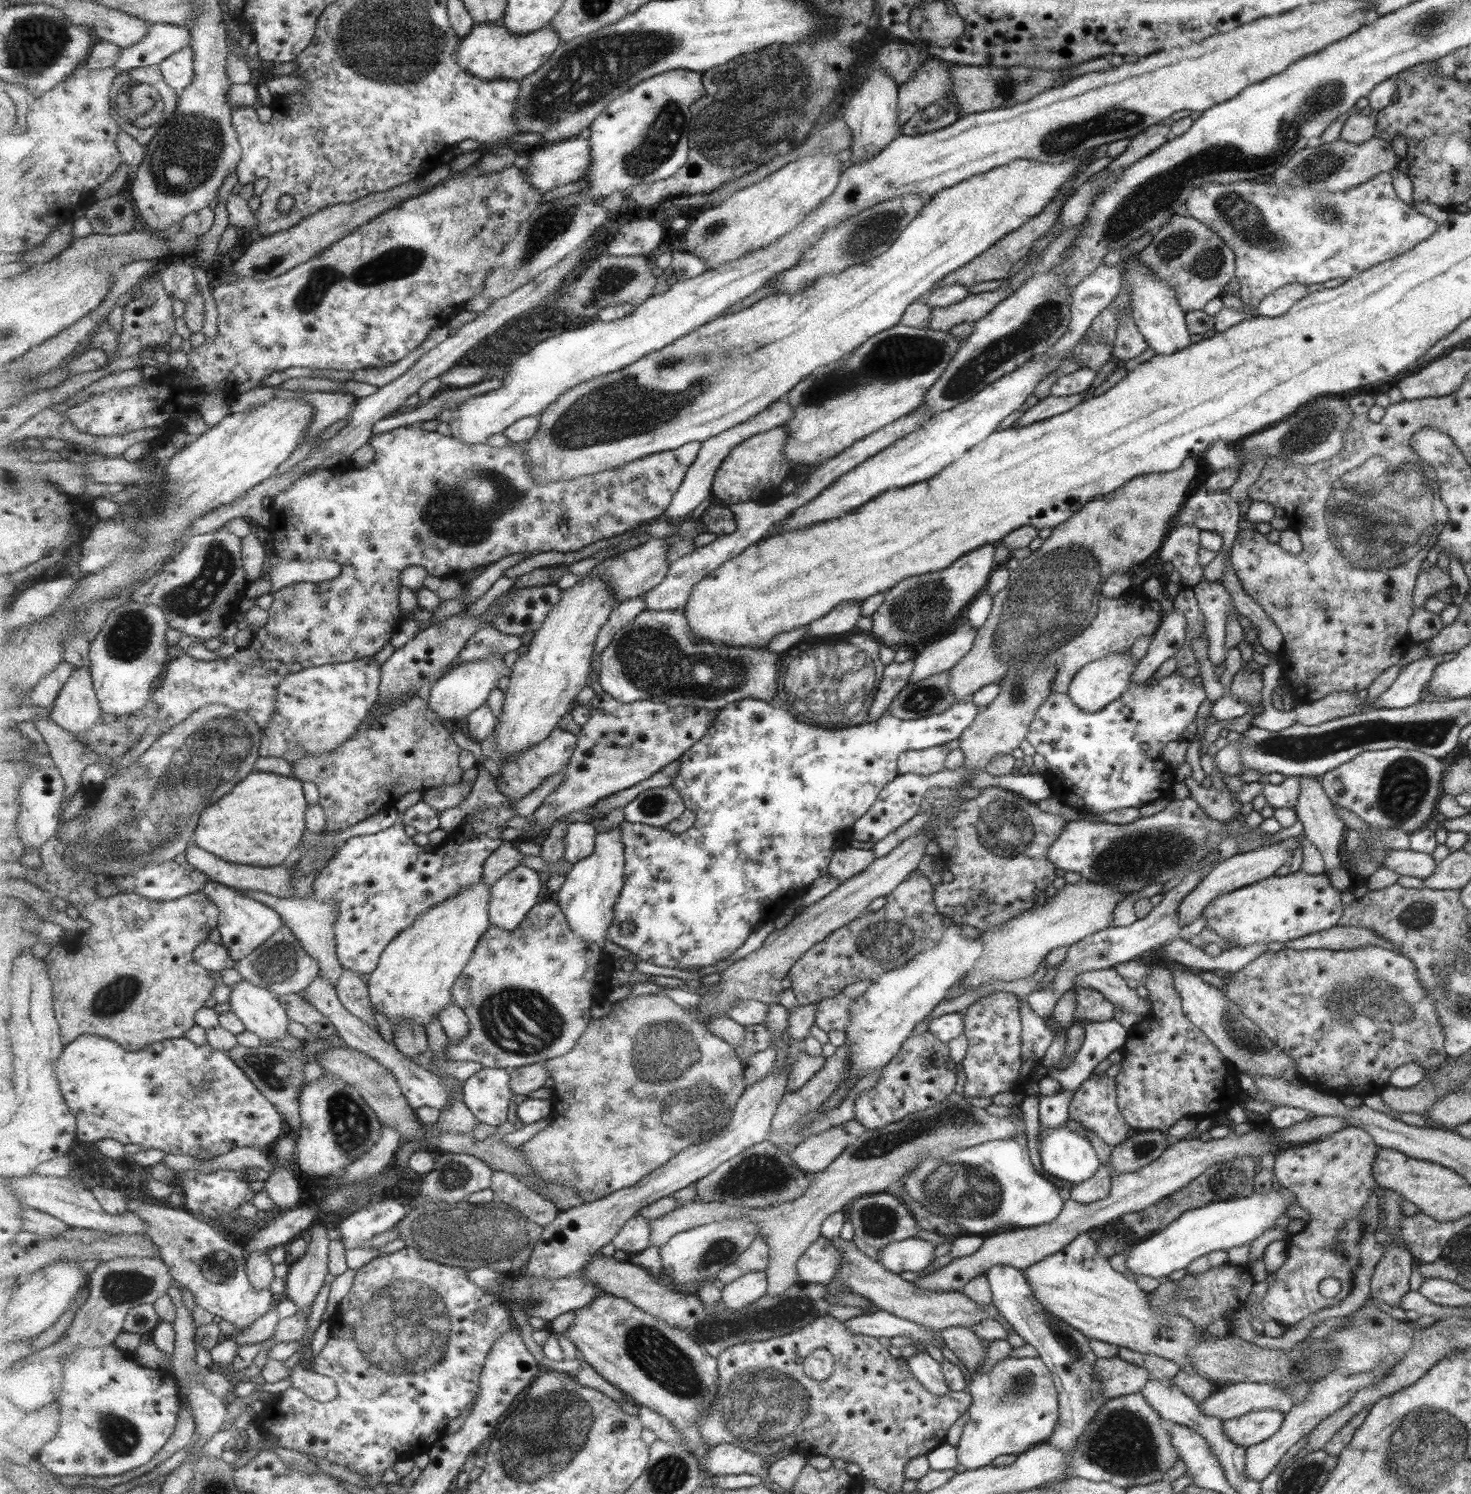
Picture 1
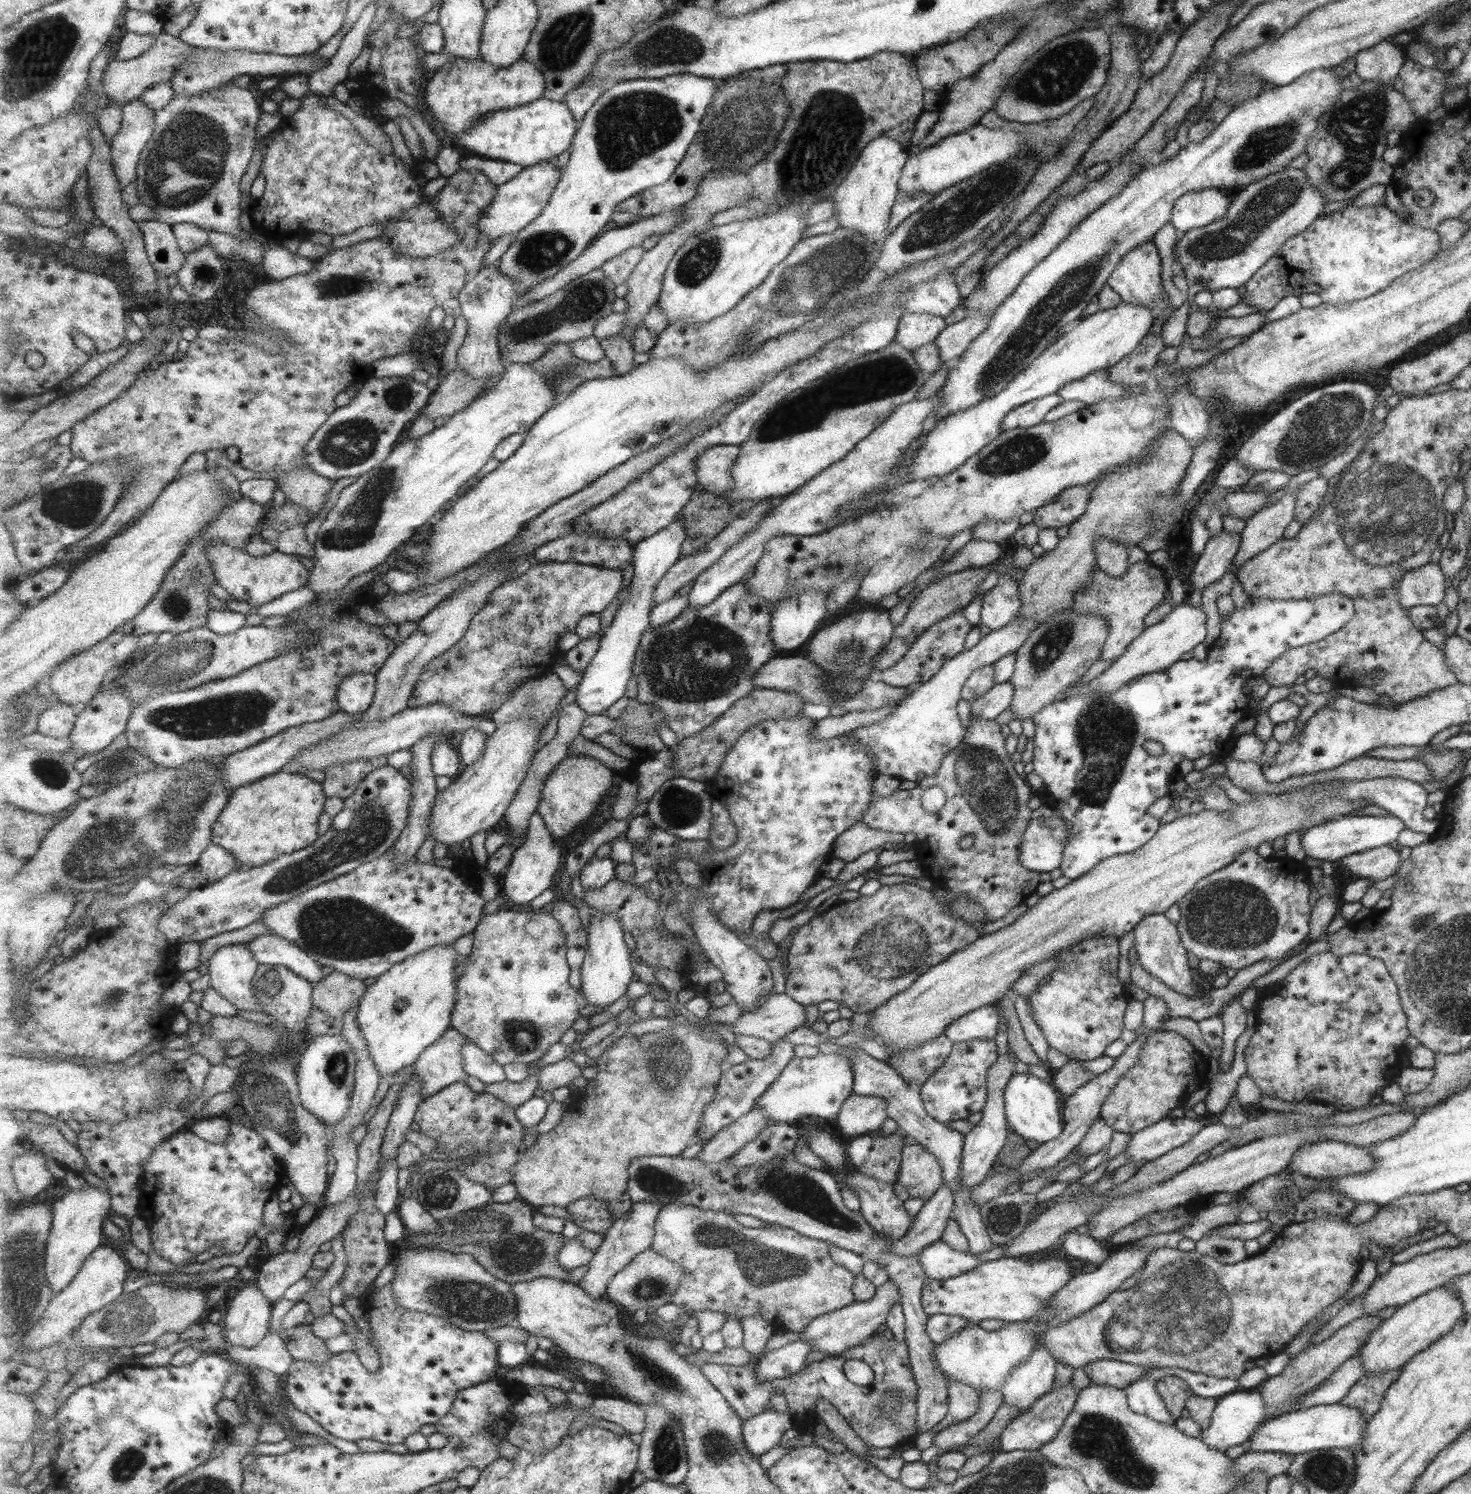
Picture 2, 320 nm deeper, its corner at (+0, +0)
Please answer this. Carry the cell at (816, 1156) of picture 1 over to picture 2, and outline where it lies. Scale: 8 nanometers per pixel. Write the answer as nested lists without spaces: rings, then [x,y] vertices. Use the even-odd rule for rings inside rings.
[[[852,1093],[836,1115],[835,1124],[843,1139],[854,1139],[873,1131],[878,1132],[887,1117],[885,1102],[881,1098]]]

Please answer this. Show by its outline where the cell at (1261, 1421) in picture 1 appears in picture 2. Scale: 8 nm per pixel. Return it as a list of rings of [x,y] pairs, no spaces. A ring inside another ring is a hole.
[[[1341,1403],[1310,1406],[1285,1412],[1277,1418],[1265,1421],[1262,1426],[1257,1425],[1244,1444],[1251,1451],[1288,1455],[1328,1448],[1352,1449],[1362,1441],[1366,1423],[1362,1412],[1355,1407],[1343,1406]]]

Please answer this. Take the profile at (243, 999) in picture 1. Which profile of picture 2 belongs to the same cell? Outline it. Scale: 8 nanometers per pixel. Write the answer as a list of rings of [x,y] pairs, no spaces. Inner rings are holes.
[[[245,943],[223,945],[208,960],[208,972],[211,978],[209,986],[218,990],[239,1010],[261,1011],[252,989],[253,979],[259,969],[260,962],[256,954]]]

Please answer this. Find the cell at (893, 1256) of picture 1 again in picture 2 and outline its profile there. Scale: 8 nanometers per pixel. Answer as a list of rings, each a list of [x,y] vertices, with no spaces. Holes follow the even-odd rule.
[[[941,1240],[932,1242],[920,1251],[920,1263],[927,1279],[944,1279],[967,1273],[980,1263],[968,1251],[953,1249]]]

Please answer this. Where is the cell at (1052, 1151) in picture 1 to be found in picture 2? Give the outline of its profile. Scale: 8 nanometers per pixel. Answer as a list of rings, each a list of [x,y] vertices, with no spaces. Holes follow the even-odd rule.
[[[1013,1073],[1012,1078],[1007,1081],[1003,1093],[1004,1114],[1007,1125],[1025,1141],[1032,1141],[1037,1145],[1041,1145],[1061,1134],[1064,1122],[1061,1120],[1059,1108],[1057,1108],[1059,1096],[1055,1094],[1055,1090],[1047,1082],[1039,1080],[1030,1073]]]

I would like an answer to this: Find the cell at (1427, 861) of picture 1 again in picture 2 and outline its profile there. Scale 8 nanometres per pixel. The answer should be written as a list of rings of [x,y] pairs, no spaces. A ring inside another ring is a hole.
[[[1389,845],[1348,854],[1340,859],[1337,864],[1347,868],[1349,874],[1355,874],[1359,879],[1371,879],[1373,882],[1393,874],[1400,862],[1397,851]]]

